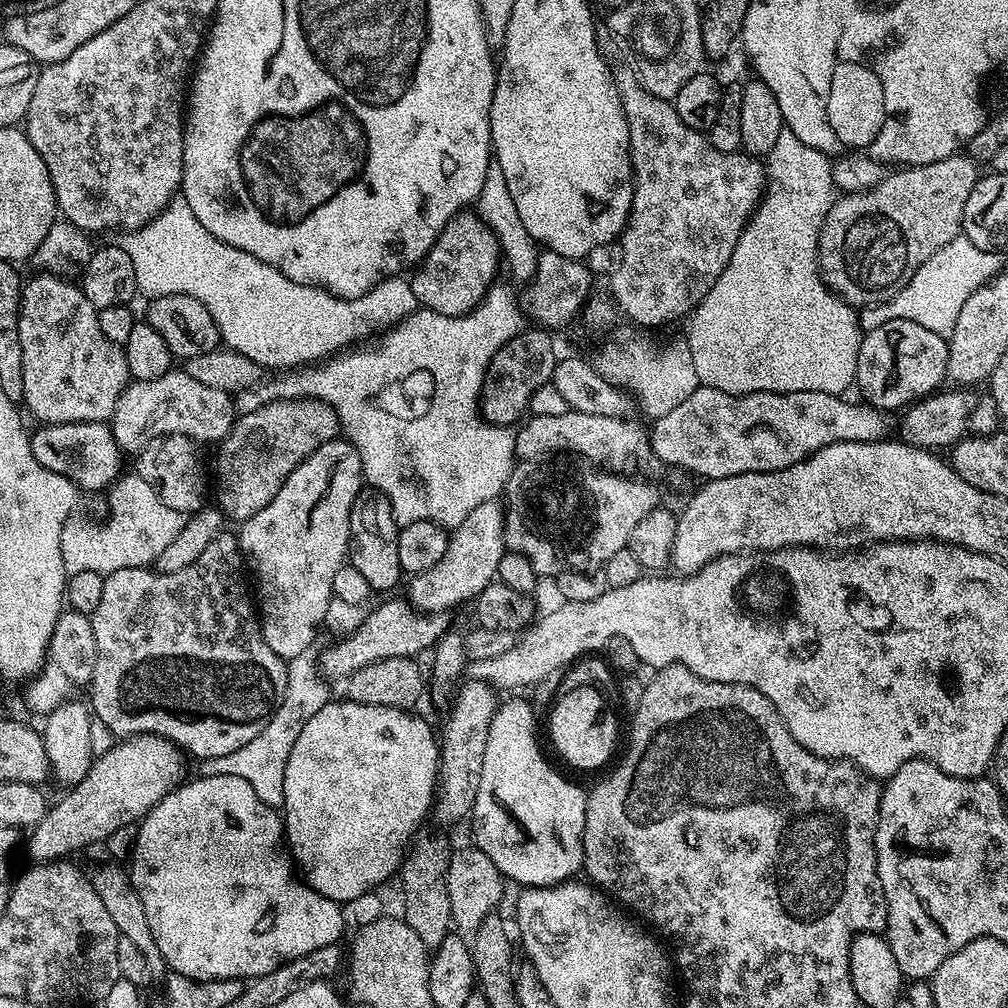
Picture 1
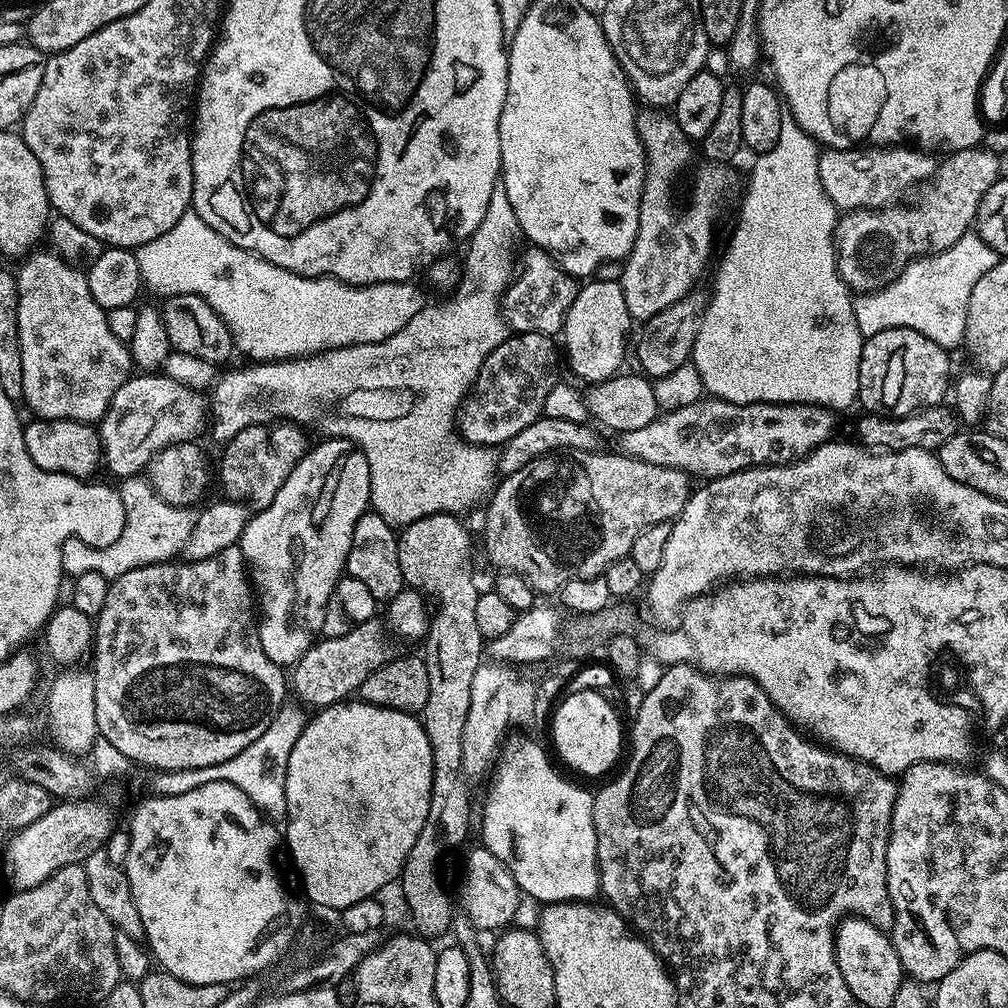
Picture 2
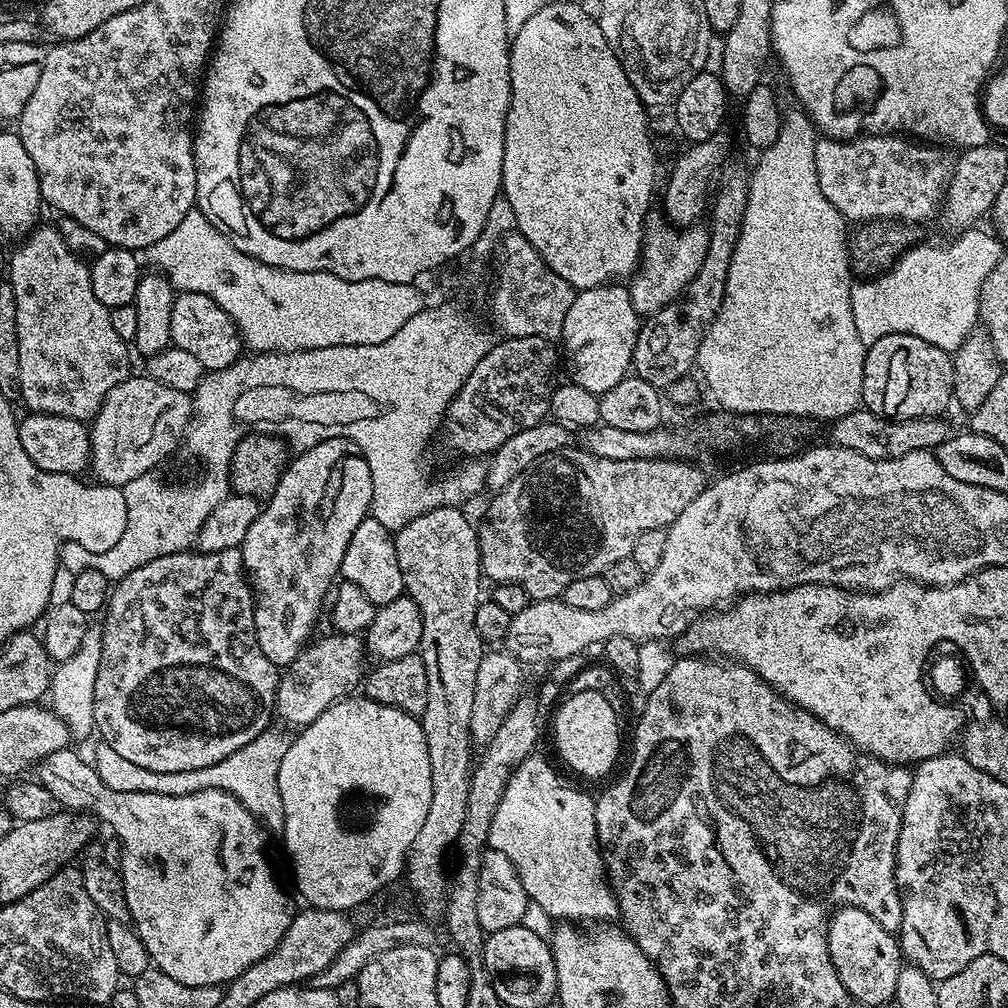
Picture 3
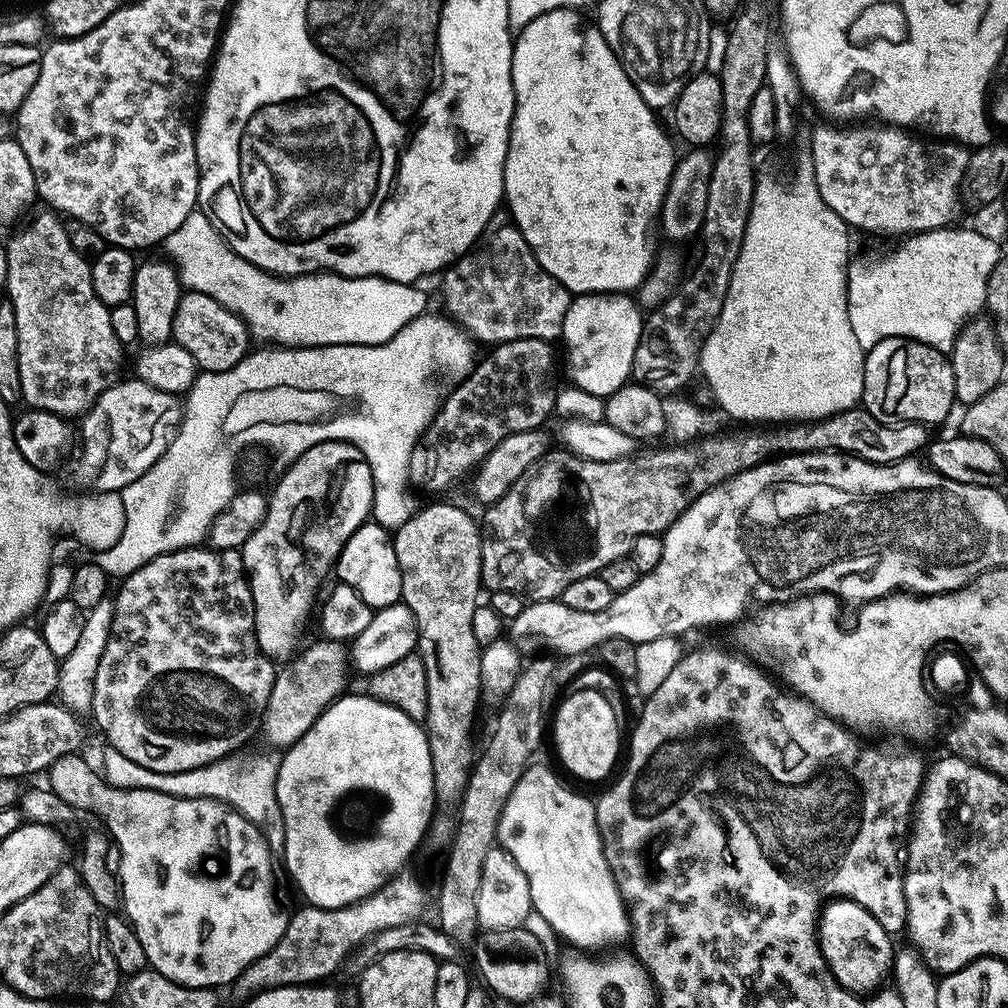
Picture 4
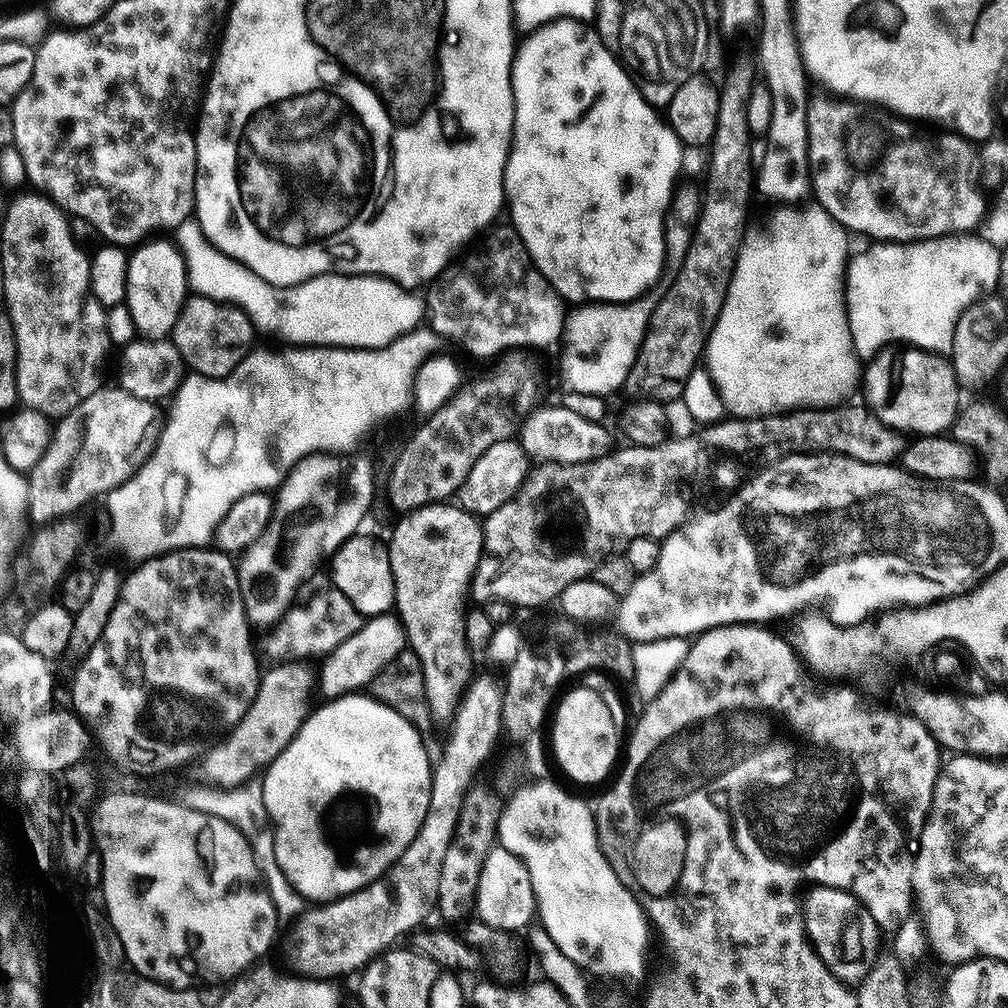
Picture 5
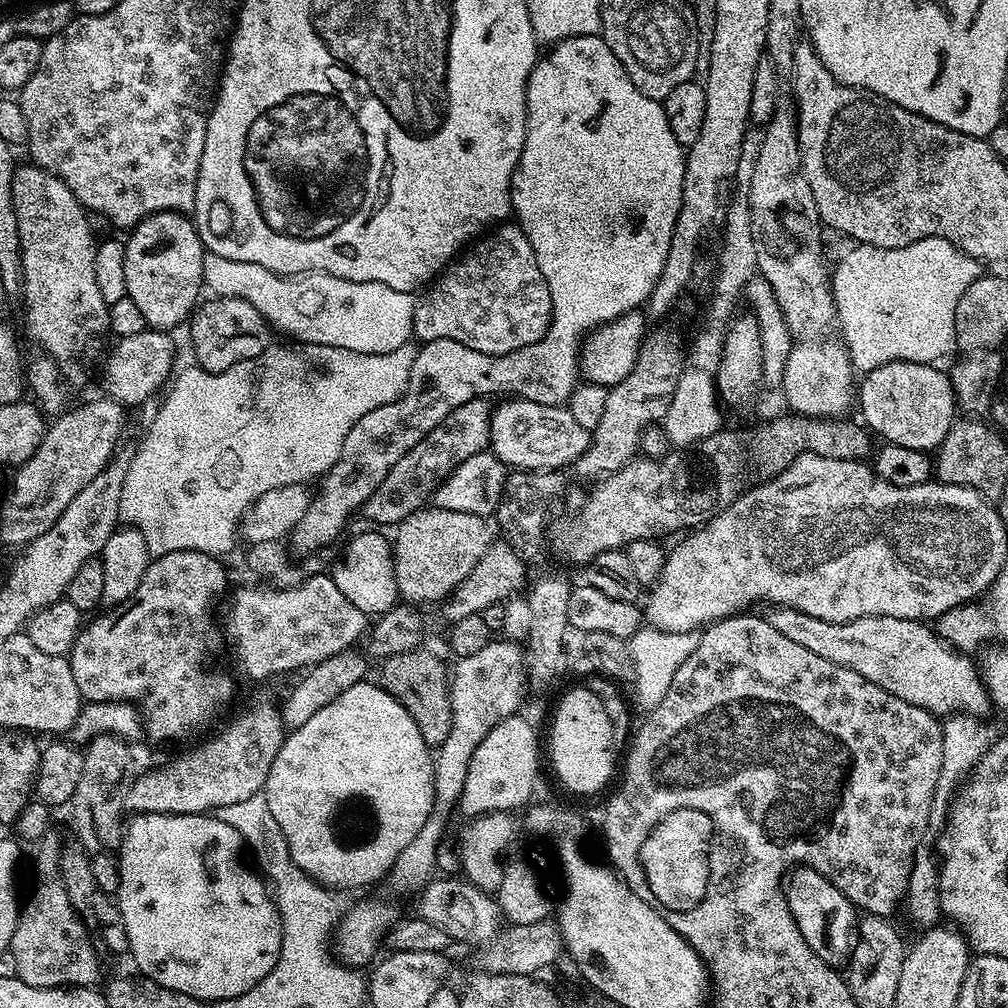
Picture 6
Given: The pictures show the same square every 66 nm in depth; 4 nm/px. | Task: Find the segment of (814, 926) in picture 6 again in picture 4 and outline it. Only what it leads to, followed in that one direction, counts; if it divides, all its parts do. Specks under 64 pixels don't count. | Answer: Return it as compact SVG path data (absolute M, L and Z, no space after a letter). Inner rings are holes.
M832 898L819 909L818 939L820 952L834 978L843 988L857 994L877 989L894 959L893 937L862 906L853 900Z

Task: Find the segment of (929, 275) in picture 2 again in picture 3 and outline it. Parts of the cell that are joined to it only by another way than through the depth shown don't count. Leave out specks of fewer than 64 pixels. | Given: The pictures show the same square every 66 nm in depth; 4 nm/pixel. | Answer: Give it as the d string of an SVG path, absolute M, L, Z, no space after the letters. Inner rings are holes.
M964 230L949 244L920 244L908 251L887 272L852 286L852 309L858 338L867 346L886 334L914 334L954 354L977 327L982 282L998 266L1002 245L991 231Z

